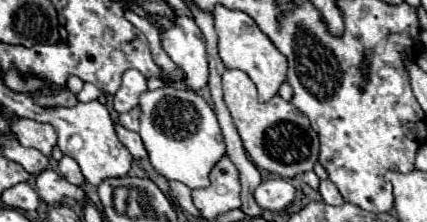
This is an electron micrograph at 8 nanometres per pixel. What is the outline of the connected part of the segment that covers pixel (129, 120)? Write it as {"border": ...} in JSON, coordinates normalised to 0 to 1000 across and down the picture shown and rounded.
{"border":[[[319,482],[319,491],[309,491],[304,509],[286,509],[286,518],[281,518],[281,536],[276,536],[276,554],[281,554],[286,572],[304,581],[304,590],[323,590],[323,572],[328,572],[323,527],[328,527],[328,491]]]}

